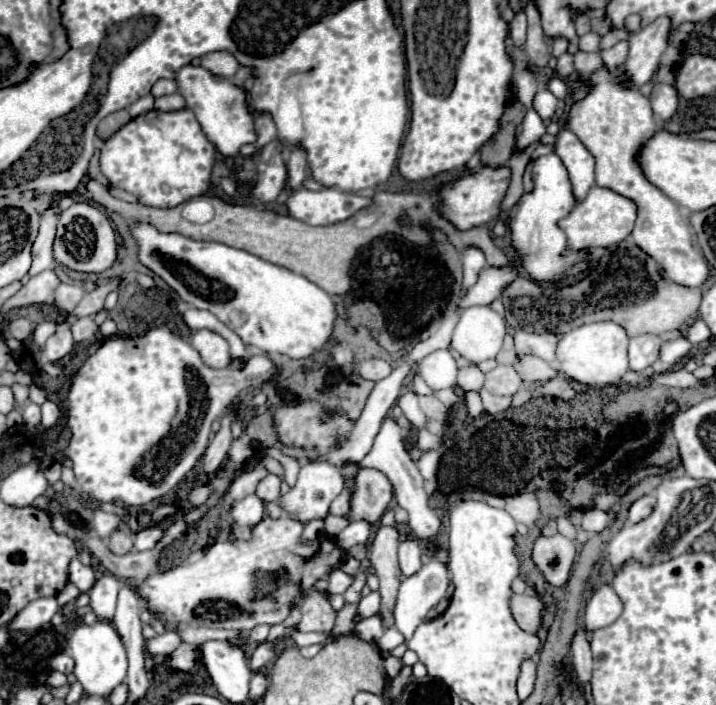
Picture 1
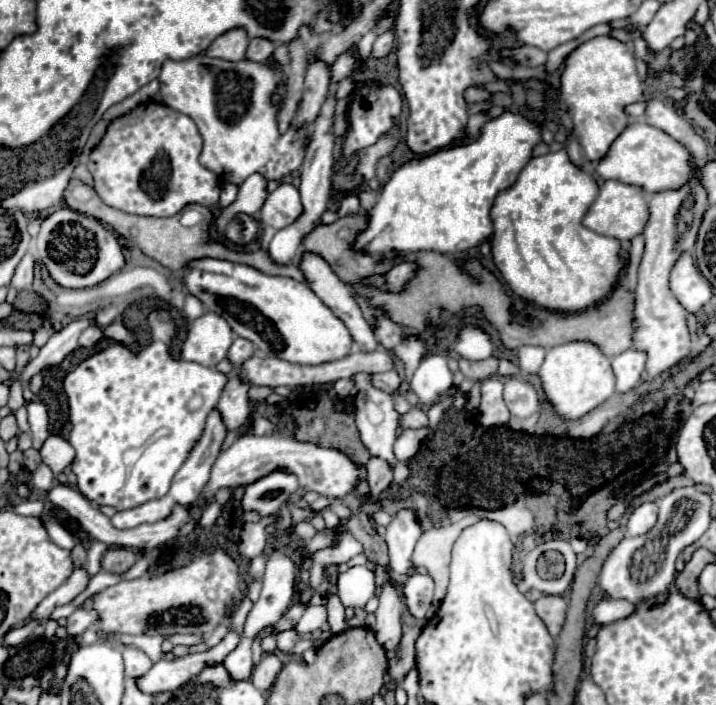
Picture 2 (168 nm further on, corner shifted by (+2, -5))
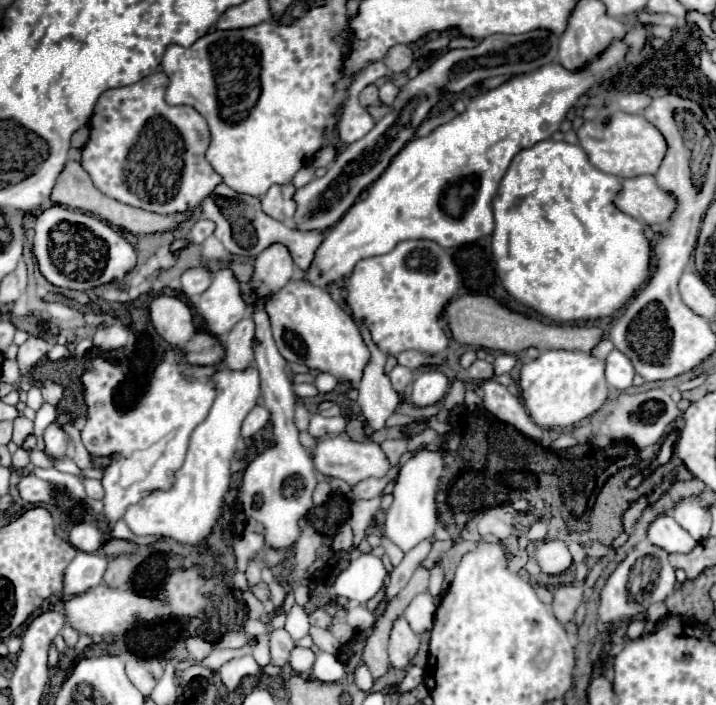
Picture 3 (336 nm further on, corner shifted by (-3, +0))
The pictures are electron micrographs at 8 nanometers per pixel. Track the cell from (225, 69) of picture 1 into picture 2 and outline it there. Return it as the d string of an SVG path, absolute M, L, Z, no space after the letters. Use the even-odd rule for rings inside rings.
M233 28L217 36L207 48L207 54L211 54L213 58L223 58L223 60L241 60L245 56L247 44L249 44L249 36L245 28Z

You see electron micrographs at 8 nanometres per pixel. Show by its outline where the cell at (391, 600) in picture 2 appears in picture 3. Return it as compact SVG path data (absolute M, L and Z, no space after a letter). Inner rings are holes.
M398 617L390 631L390 663L398 669L404 669L412 663L416 651L420 647L420 637L410 629L404 617Z

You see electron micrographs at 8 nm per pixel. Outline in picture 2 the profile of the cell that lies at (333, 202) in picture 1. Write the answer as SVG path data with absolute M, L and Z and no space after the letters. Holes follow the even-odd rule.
M279 184L265 200L259 218L265 226L271 226L275 230L281 230L295 222L299 214L303 212L299 192L293 184Z

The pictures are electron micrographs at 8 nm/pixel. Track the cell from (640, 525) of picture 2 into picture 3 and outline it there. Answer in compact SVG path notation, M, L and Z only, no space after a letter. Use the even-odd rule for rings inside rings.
M662 513L656 517L646 531L650 543L666 549L668 553L688 553L696 541L670 517L670 513Z

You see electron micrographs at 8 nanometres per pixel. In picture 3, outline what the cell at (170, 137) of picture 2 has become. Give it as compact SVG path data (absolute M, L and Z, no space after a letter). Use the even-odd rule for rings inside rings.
M156 71L144 77L144 81L138 81L136 85L108 89L106 93L102 93L94 109L94 115L90 119L92 123L90 141L82 149L82 167L88 171L94 185L104 195L120 203L140 207L144 211L154 211L160 215L170 215L170 213L180 213L186 209L200 207L204 197L208 197L208 193L212 193L212 189L216 189L216 185L222 183L222 177L206 161L206 149L210 145L208 123L192 107L168 105L164 101L166 87L168 87L166 73ZM138 145L144 145L146 153L142 157L142 163L136 163L136 165L146 167L144 169L146 173L132 173L130 183L128 183L128 159L130 159L130 153L136 153Z

